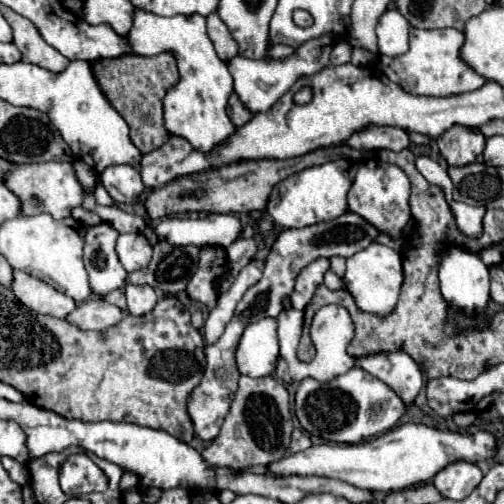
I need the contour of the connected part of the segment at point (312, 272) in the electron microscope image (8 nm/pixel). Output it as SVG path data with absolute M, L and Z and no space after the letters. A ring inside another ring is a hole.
M321 258L321 260L315 260L313 264L305 266L299 272L297 282L295 282L295 290L291 294L291 306L295 310L303 310L309 304L317 286L323 284L323 274L329 270L329 266L331 266L329 258Z

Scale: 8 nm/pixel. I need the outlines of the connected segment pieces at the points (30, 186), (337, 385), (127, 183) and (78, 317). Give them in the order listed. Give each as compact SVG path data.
M39 162L39 164L15 164L5 176L3 184L19 198L21 202L21 216L35 216L35 214L51 214L53 218L61 220L71 216L71 210L77 208L83 200L83 186L79 184L75 170L69 162Z
M351 368L347 374L333 378L331 382L317 382L305 378L295 394L295 414L301 426L329 442L359 444L367 438L393 428L407 412L407 404L381 380L369 376L361 368Z
M131 164L107 166L101 174L101 182L117 204L135 204L143 194L139 170Z
M91 298L81 302L65 320L79 330L105 330L119 320L123 320L127 312L121 312L119 308L113 308L111 304L105 304L103 298Z

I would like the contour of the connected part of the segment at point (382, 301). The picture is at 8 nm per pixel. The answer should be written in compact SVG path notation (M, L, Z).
M369 244L365 250L347 258L347 272L343 276L349 292L353 294L357 306L363 312L373 312L379 316L387 316L393 306L397 304L401 282L403 282L403 268L401 268L401 254L383 244Z

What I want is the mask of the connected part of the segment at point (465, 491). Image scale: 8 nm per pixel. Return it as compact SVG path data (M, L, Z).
M453 462L433 478L433 486L445 498L463 500L473 492L473 488L481 482L481 478L483 472L479 470L479 466L469 462Z

